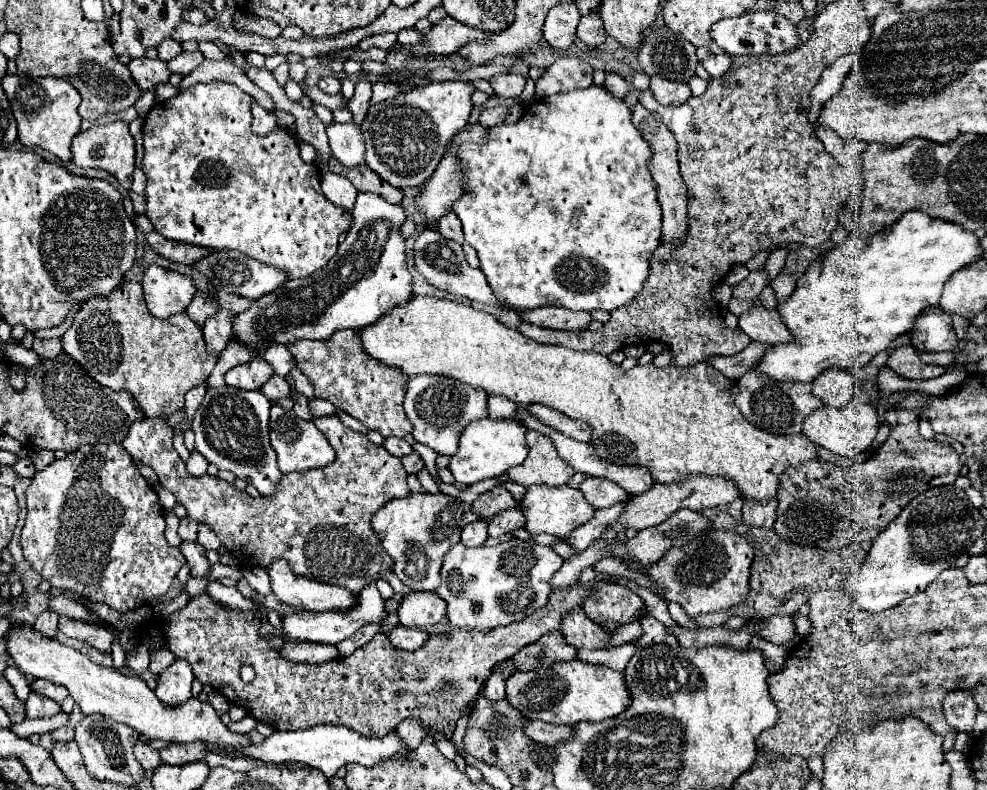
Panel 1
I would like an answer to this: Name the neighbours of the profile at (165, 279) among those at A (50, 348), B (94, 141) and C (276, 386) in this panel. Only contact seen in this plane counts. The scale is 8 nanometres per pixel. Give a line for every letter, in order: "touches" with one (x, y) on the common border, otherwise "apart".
A: apart
B: apart
C: apart

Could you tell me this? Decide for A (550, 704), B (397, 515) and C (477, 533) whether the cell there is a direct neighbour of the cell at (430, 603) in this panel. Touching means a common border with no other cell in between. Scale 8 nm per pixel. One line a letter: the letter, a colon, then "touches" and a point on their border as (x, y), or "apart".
A: apart
B: touches (423, 590)
C: apart

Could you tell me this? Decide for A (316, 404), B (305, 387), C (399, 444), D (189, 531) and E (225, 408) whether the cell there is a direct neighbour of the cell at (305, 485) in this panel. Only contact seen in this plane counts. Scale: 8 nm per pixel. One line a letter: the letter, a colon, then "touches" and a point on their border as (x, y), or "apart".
A: touches (324, 415)
B: apart
C: touches (390, 453)
D: touches (193, 519)
E: touches (275, 487)

